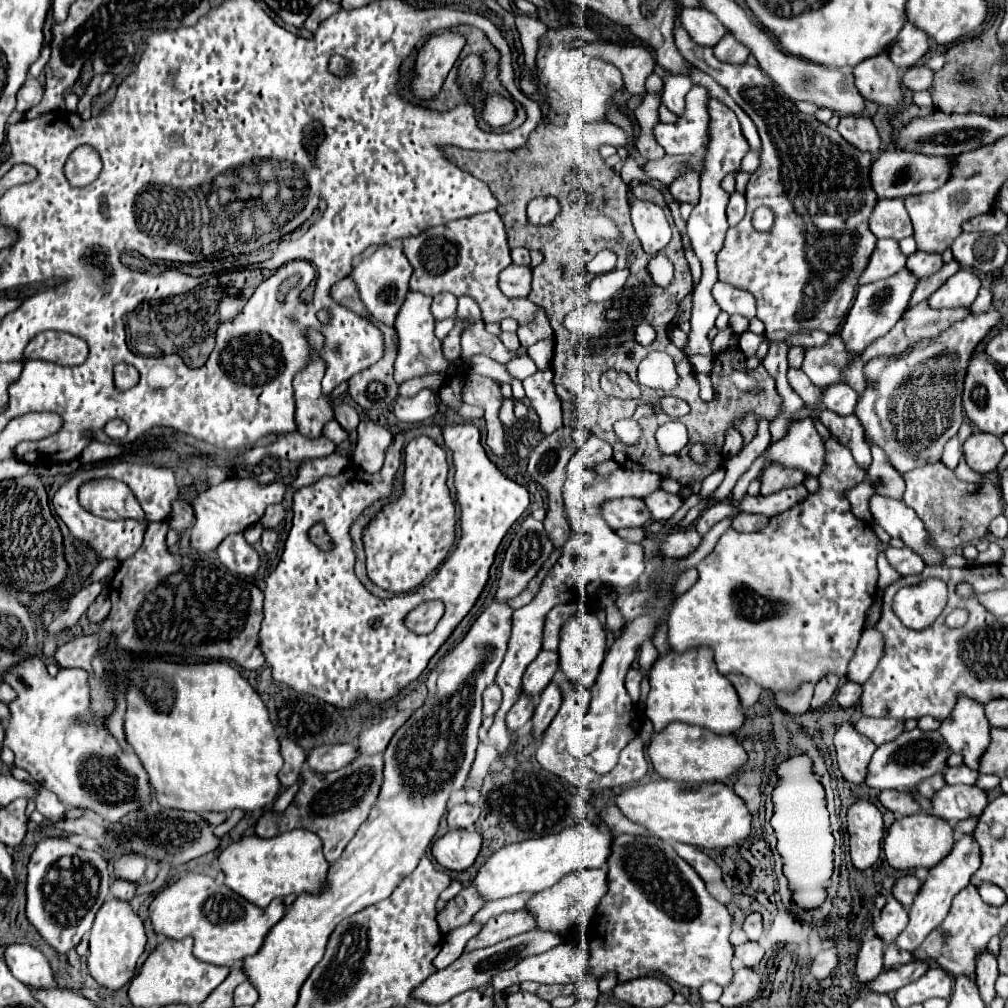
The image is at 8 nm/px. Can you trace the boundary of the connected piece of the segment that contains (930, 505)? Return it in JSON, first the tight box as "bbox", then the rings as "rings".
{"bbox":[903,461,1003,551],"rings":[[[941,461],[915,467],[913,471],[903,475],[905,479],[905,493],[903,503],[911,507],[919,519],[925,523],[929,531],[929,543],[937,551],[957,549],[975,539],[983,539],[989,535],[989,523],[1003,513],[1003,493],[1001,487],[983,475],[975,483],[965,483],[957,479],[955,471],[945,467]]]}

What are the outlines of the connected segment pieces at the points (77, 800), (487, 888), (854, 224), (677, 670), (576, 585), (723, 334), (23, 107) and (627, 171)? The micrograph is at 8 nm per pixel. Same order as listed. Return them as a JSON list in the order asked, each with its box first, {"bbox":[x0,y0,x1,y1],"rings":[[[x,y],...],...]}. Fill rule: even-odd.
[{"bbox":[5,657,151,823],"rings":[[[33,657],[29,663],[17,667],[17,671],[5,675],[5,683],[17,691],[17,699],[9,703],[11,721],[5,731],[5,745],[15,753],[15,765],[29,771],[29,775],[47,791],[55,793],[67,809],[81,809],[101,817],[107,823],[115,823],[115,813],[133,813],[151,801],[149,777],[139,757],[131,751],[123,751],[111,735],[107,723],[91,713],[87,671],[60,668],[55,677],[49,677],[45,663],[39,657]]]},{"bbox":[475,821,613,901],"rings":[[[581,821],[579,825],[563,829],[557,835],[505,845],[497,853],[493,853],[487,859],[487,863],[479,869],[475,877],[475,889],[485,901],[495,901],[523,891],[539,893],[543,889],[553,887],[573,871],[605,867],[605,859],[609,857],[609,835],[613,833],[611,831],[603,833],[597,825]]]},{"bbox":[673,27,877,441],"rings":[[[675,27],[673,37],[681,55],[701,71],[709,73],[719,85],[723,85],[727,93],[735,99],[735,103],[753,119],[763,143],[761,165],[751,175],[745,191],[747,215],[739,225],[729,227],[725,245],[717,253],[717,269],[719,269],[719,279],[725,279],[725,283],[731,283],[739,289],[747,289],[757,301],[757,317],[763,321],[765,335],[769,339],[769,351],[763,359],[763,365],[777,381],[777,391],[781,391],[783,397],[783,413],[769,427],[773,441],[779,441],[785,437],[789,415],[793,415],[793,411],[797,411],[797,407],[801,407],[803,403],[801,397],[789,387],[789,381],[785,377],[789,369],[787,353],[791,349],[791,345],[787,345],[787,337],[813,329],[821,329],[825,333],[837,331],[837,327],[843,323],[853,303],[857,277],[867,267],[869,257],[877,243],[877,237],[869,231],[869,215],[877,203],[877,197],[869,187],[869,163],[873,163],[873,157],[871,153],[859,151],[853,145],[849,145],[835,129],[829,129],[815,117],[799,113],[795,103],[785,95],[781,95],[773,87],[773,81],[759,67],[749,63],[731,65],[715,59],[713,49],[693,43],[693,39],[683,27]],[[761,205],[771,207],[775,213],[775,225],[767,233],[755,231],[751,225],[753,211]],[[809,279],[813,279],[809,289],[815,291],[815,297],[805,295]]]},{"bbox":[645,647,745,735],"rings":[[[707,647],[701,651],[687,651],[685,655],[677,655],[675,651],[661,655],[651,667],[649,685],[651,691],[645,703],[645,715],[653,723],[655,733],[679,721],[705,727],[717,735],[735,735],[745,723],[739,695],[729,679],[717,671],[713,651]]]},{"bbox":[487,469,661,755],"rings":[[[589,469],[567,477],[567,481],[563,485],[563,501],[565,501],[565,509],[569,515],[573,535],[563,545],[563,555],[557,559],[551,573],[541,583],[541,589],[533,597],[533,601],[513,613],[513,631],[511,631],[511,639],[509,639],[509,649],[507,649],[505,661],[499,667],[499,673],[495,679],[503,691],[503,703],[501,703],[501,709],[495,713],[495,723],[489,729],[487,741],[491,745],[495,745],[501,755],[505,755],[507,749],[513,745],[513,737],[511,737],[511,731],[507,729],[505,715],[515,705],[519,695],[523,693],[521,691],[521,677],[523,677],[527,665],[537,657],[537,653],[543,647],[543,625],[545,625],[547,613],[555,605],[571,601],[571,587],[573,587],[573,593],[575,591],[579,591],[579,593],[589,591],[591,599],[595,599],[601,589],[617,591],[617,589],[627,589],[627,587],[635,585],[645,569],[643,545],[641,543],[627,543],[621,537],[617,537],[613,529],[605,527],[605,521],[601,519],[601,515],[597,515],[597,507],[605,499],[611,499],[611,497],[645,497],[645,495],[649,495],[649,491],[659,489],[659,481],[661,481],[661,477],[657,473],[631,471],[631,469],[617,469],[607,479],[597,479],[593,475],[593,471],[589,471]]]},{"bbox":[713,327,733,355],"rings":[[[727,327],[727,329],[723,329],[723,331],[717,333],[717,337],[713,339],[713,353],[715,353],[715,355],[717,355],[719,351],[723,351],[723,349],[729,345],[731,335],[733,335],[733,329],[731,329],[731,327]]]},{"bbox":[17,81,41,113],"rings":[[[29,81],[29,83],[25,83],[23,87],[21,87],[21,91],[19,91],[19,95],[17,95],[17,111],[21,111],[21,113],[25,113],[27,109],[31,109],[33,105],[37,105],[39,101],[41,101],[41,93],[31,93],[35,89],[35,85]]]},{"bbox":[620,155,661,188],"rings":[[[628,155],[628,159],[620,172],[620,177],[625,184],[629,184],[633,179],[639,179],[641,182],[648,183],[654,188],[661,188],[661,182],[647,177],[631,155]]]}]

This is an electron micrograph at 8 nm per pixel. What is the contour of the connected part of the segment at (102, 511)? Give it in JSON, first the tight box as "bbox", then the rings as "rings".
{"bbox":[79,477,145,520],"rings":[[[109,477],[91,479],[83,483],[79,487],[79,503],[93,515],[105,519],[127,517],[127,519],[145,520],[145,513],[135,495],[129,491],[129,487]]]}

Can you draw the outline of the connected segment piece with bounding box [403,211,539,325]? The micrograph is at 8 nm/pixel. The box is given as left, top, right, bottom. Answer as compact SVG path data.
M497 211L471 215L465 219L449 221L437 227L429 227L415 237L405 237L405 255L413 265L413 275L409 289L421 291L429 297L449 291L457 297L469 295L481 307L485 323L501 323L505 317L515 319L519 325L529 325L535 321L537 305L529 299L515 299L503 295L499 289L499 273L511 265L511 255L507 247L505 227Z

